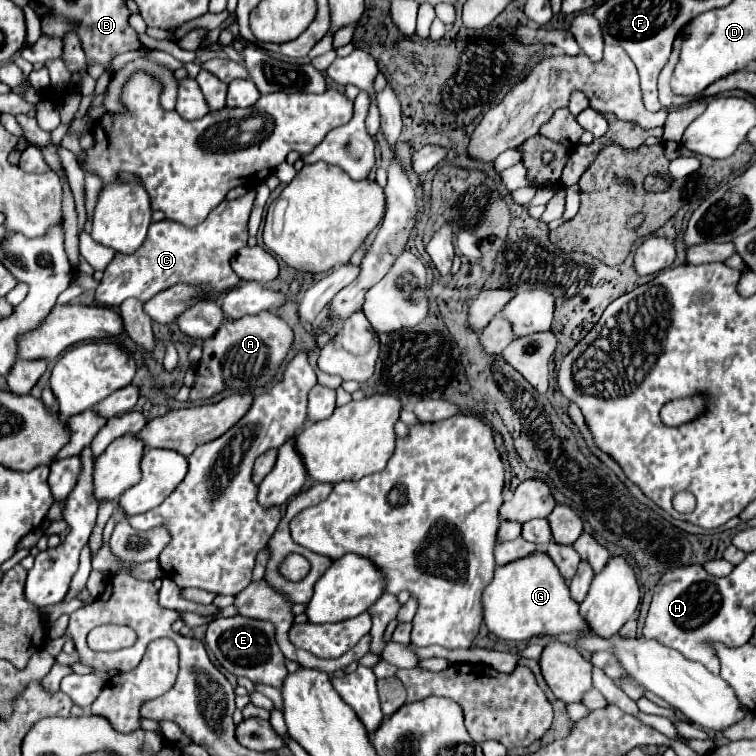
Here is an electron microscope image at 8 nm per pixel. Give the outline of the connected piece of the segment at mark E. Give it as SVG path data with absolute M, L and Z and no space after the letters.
M234 616L234 618L218 618L218 622L212 622L206 632L206 644L218 658L218 662L236 678L248 678L254 684L268 684L278 690L282 690L282 684L288 676L284 654L280 652L276 644L276 630L274 624L268 620L254 620L246 616Z

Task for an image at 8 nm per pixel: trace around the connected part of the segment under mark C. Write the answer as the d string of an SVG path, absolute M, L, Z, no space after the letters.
M252 188L236 200L224 200L208 214L202 224L194 228L180 226L172 220L150 224L144 244L134 254L116 254L108 264L104 270L104 280L96 288L96 300L112 308L118 308L126 298L148 302L158 292L182 282L190 286L202 286L204 292L214 294L216 302L220 302L224 294L240 282L240 278L236 278L234 270L230 268L230 258L246 246L248 216L252 212L254 198L256 190Z

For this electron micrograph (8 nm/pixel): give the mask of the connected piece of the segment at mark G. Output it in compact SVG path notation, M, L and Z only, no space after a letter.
M532 554L524 558L522 562L510 562L508 566L500 566L492 578L492 582L486 586L482 594L482 608L484 608L484 622L490 634L504 638L504 640L528 640L538 634L564 634L564 632L582 632L584 636L594 636L588 626L584 626L584 620L578 614L578 604L572 602L566 582L560 578L560 572L556 570L554 562L546 554Z

